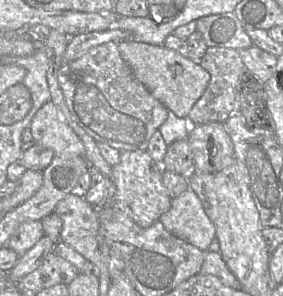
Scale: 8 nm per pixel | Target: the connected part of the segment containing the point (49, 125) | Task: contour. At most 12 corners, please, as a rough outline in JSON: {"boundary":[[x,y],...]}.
{"boundary":[[52,101],[29,126],[33,140],[60,157],[84,156],[81,139]]}

